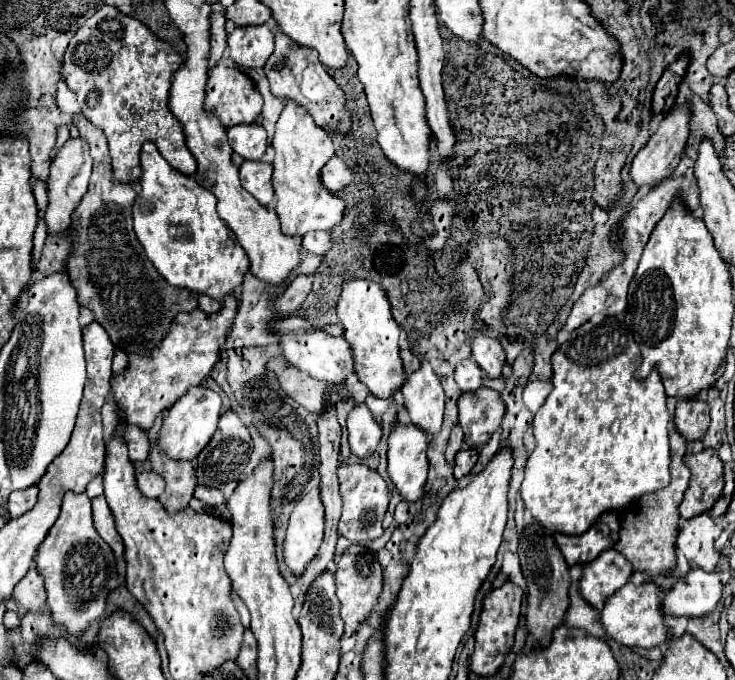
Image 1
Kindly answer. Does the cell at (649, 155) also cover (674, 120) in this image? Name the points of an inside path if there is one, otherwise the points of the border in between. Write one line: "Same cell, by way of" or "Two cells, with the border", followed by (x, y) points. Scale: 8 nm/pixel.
Same cell, by way of (663, 142)

